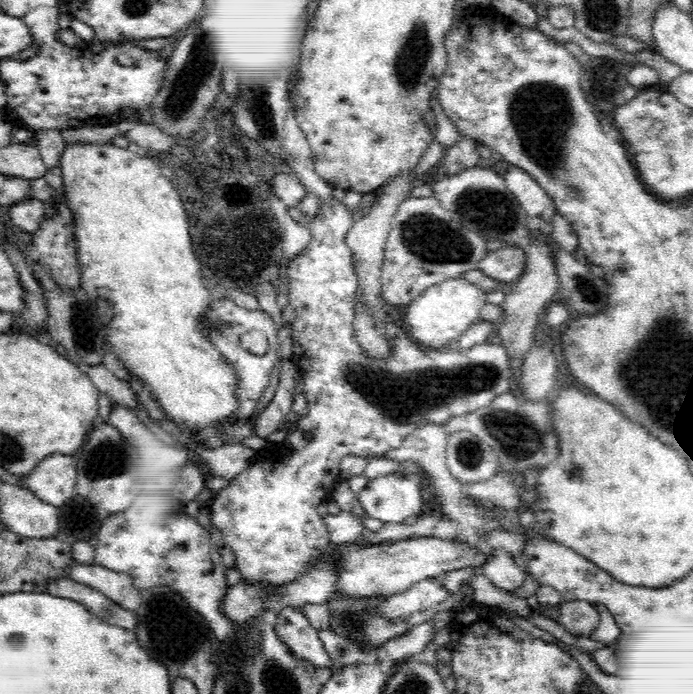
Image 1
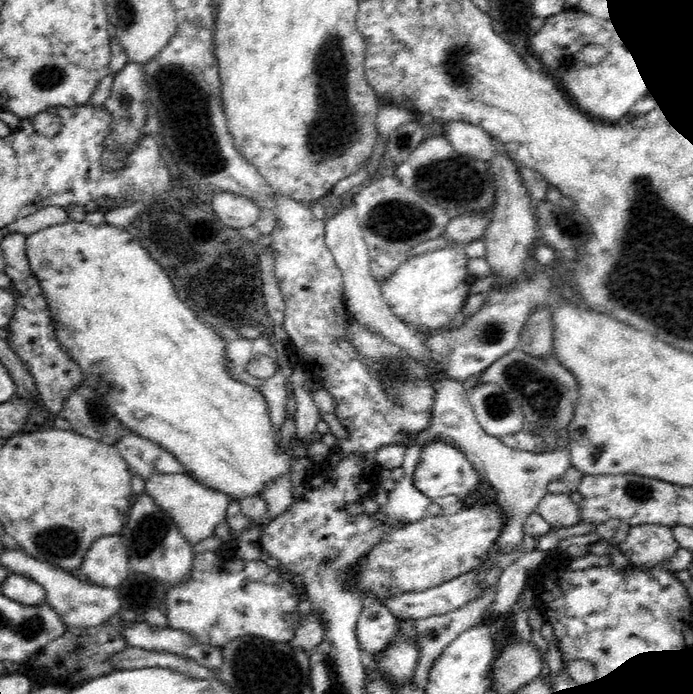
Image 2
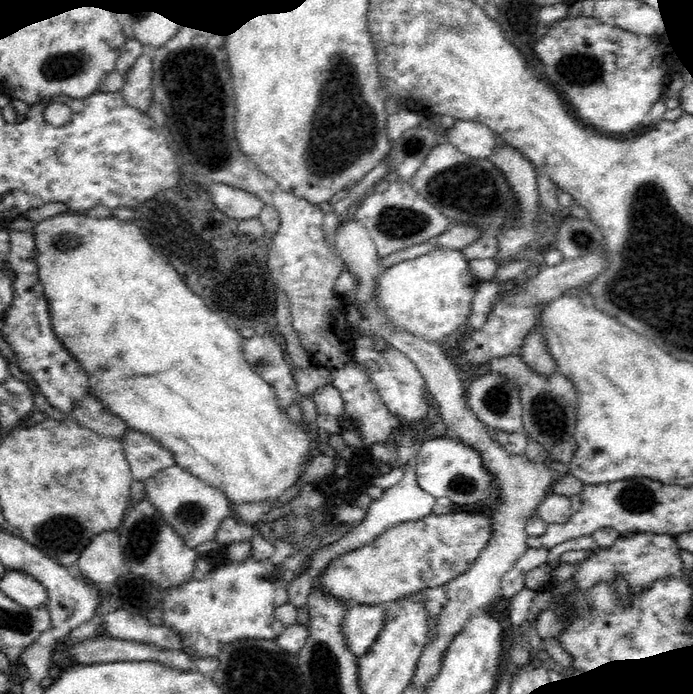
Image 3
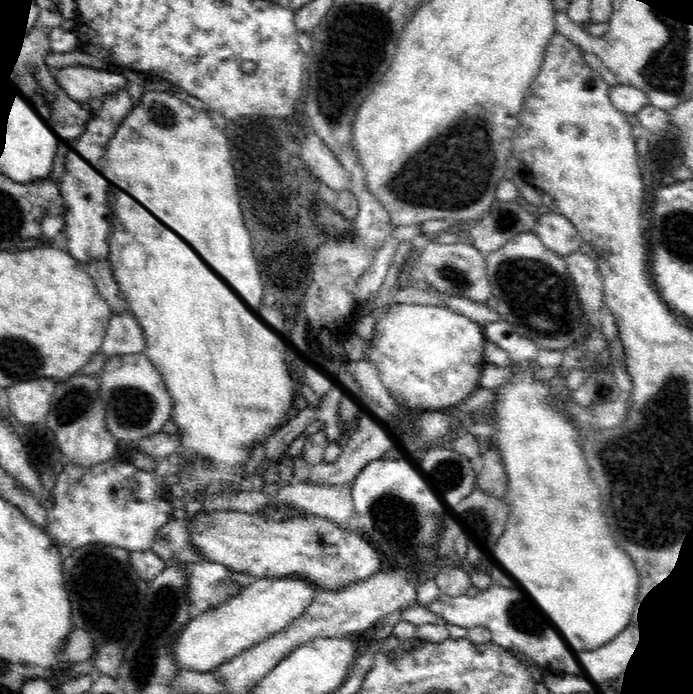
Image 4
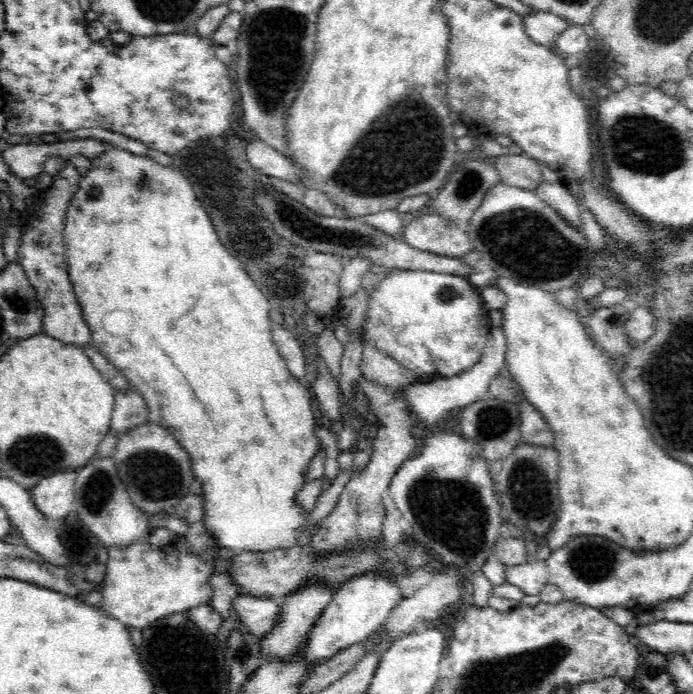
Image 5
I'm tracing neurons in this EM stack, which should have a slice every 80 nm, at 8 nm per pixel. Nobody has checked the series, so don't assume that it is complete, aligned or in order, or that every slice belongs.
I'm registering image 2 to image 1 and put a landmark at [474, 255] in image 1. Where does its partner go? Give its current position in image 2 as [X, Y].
[442, 222]

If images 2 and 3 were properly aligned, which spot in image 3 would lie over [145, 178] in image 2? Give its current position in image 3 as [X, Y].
[150, 173]

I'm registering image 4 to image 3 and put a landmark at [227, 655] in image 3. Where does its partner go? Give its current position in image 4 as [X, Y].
[87, 543]

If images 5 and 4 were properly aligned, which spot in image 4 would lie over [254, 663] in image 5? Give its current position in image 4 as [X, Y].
[173, 621]

